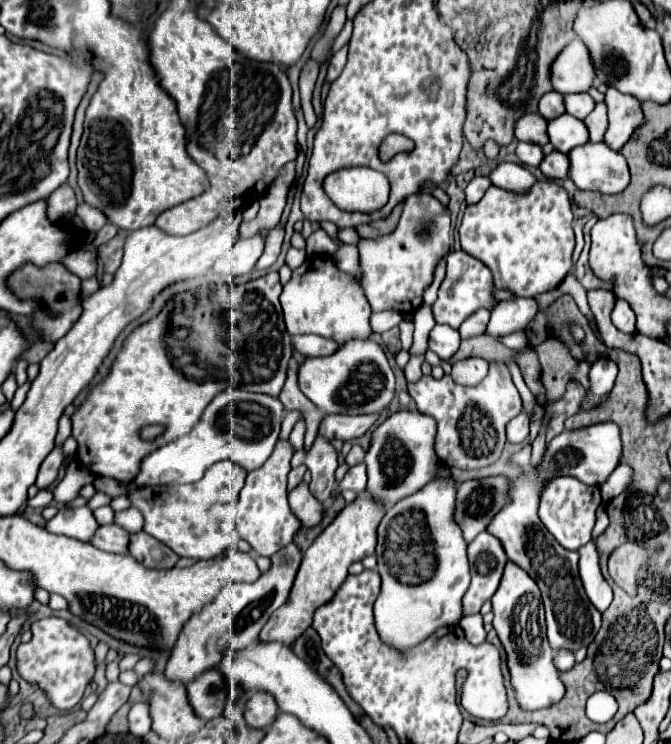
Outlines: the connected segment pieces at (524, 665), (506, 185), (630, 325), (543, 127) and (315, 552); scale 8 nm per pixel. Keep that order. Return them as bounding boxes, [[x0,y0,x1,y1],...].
[[491,562,565,710],[489,162,537,194],[611,300,635,334],[515,114,549,146],[259,494,383,646]]

